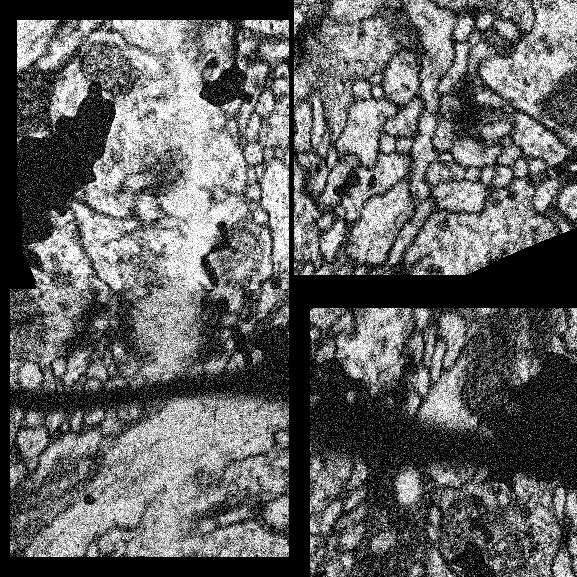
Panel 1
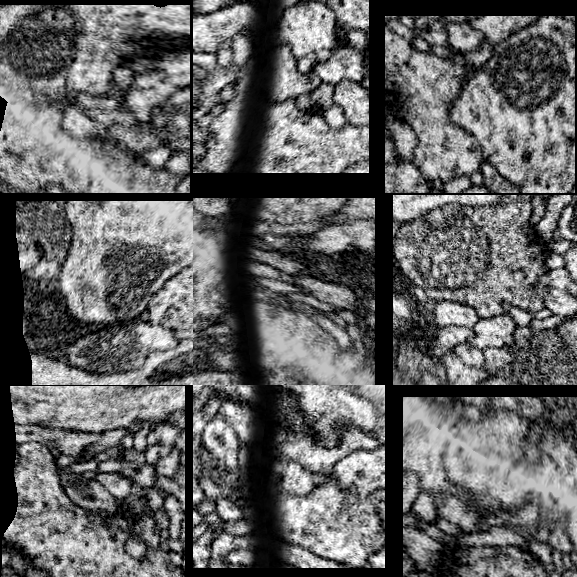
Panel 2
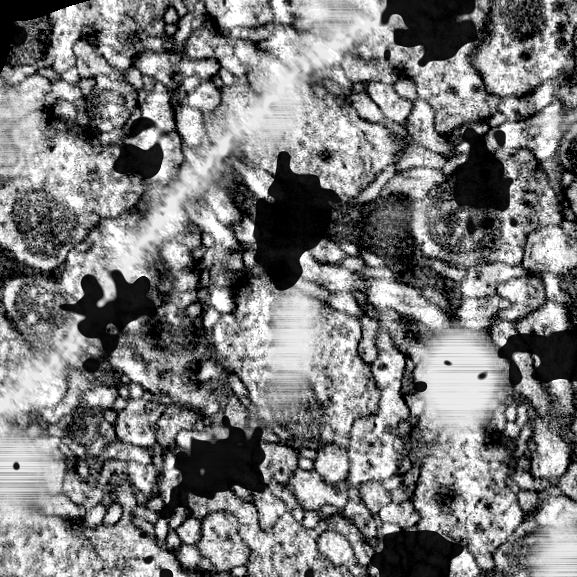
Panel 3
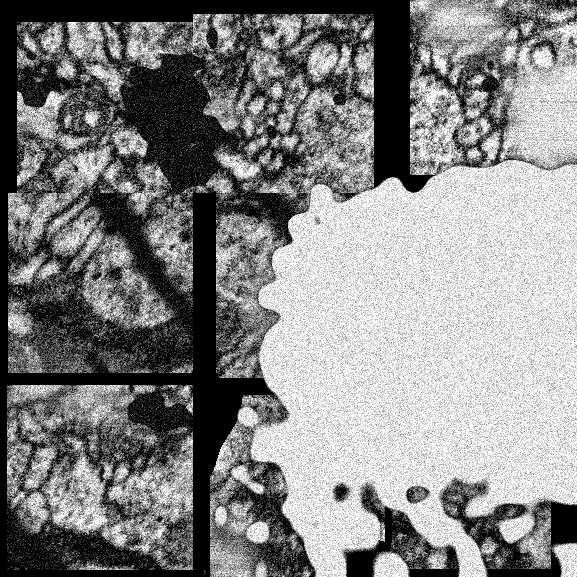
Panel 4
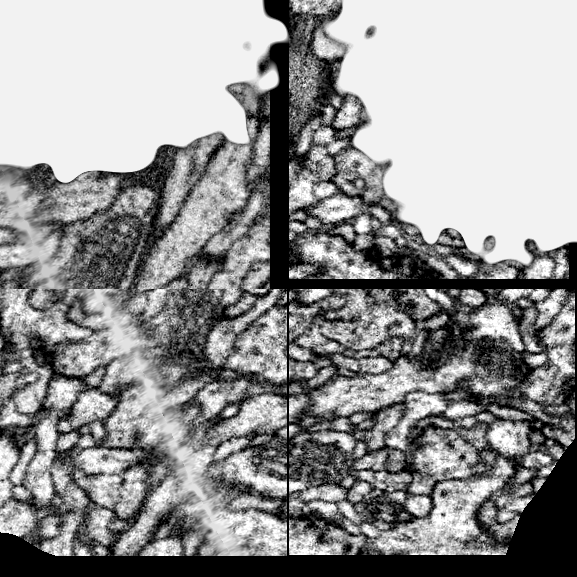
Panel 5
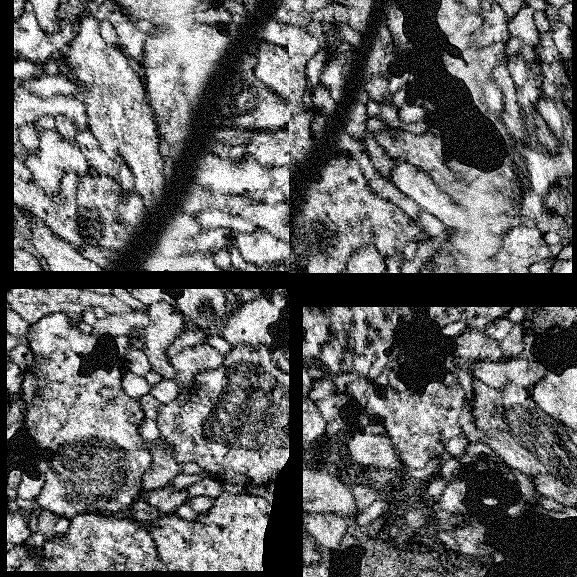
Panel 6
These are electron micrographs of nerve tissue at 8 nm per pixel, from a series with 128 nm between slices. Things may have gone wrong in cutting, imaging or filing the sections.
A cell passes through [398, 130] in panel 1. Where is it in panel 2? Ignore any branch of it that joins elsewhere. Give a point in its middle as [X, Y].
[346, 63]

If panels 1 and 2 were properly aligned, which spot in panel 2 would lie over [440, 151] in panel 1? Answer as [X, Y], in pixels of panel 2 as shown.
[353, 23]

